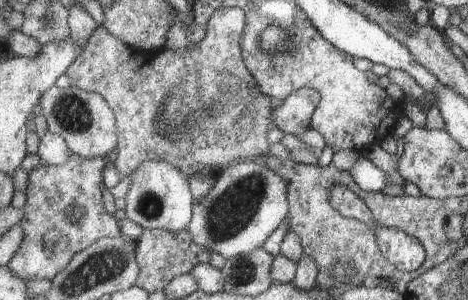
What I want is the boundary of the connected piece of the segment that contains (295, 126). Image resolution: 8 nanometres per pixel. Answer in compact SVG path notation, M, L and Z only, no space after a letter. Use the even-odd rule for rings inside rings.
M310 88L294 91L283 102L277 102L274 118L276 127L286 134L302 136L312 128L316 109L320 106L322 95Z

